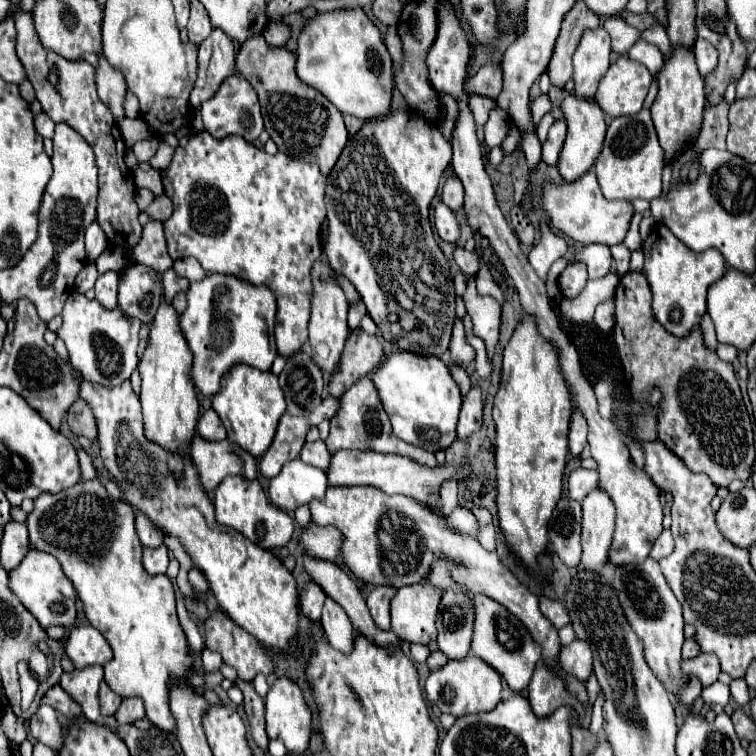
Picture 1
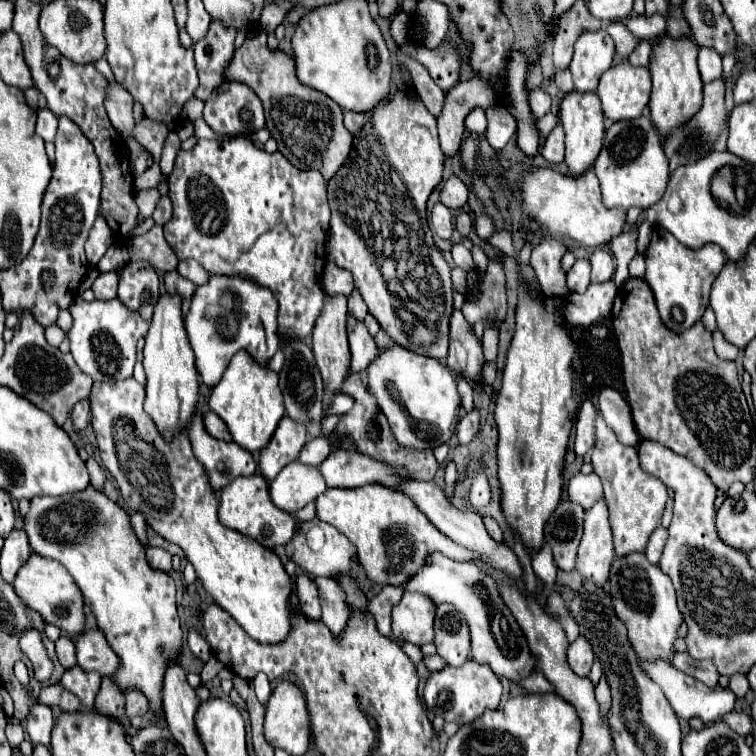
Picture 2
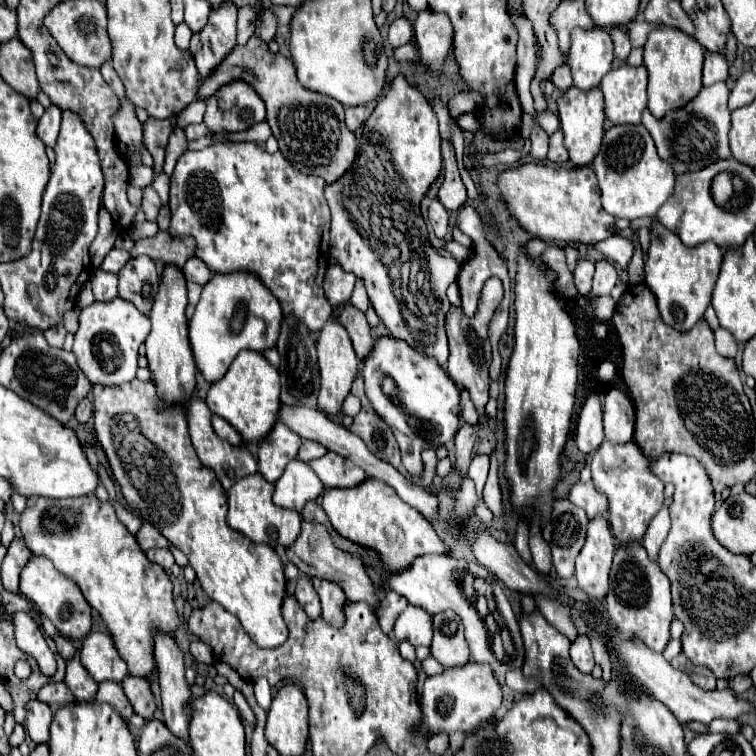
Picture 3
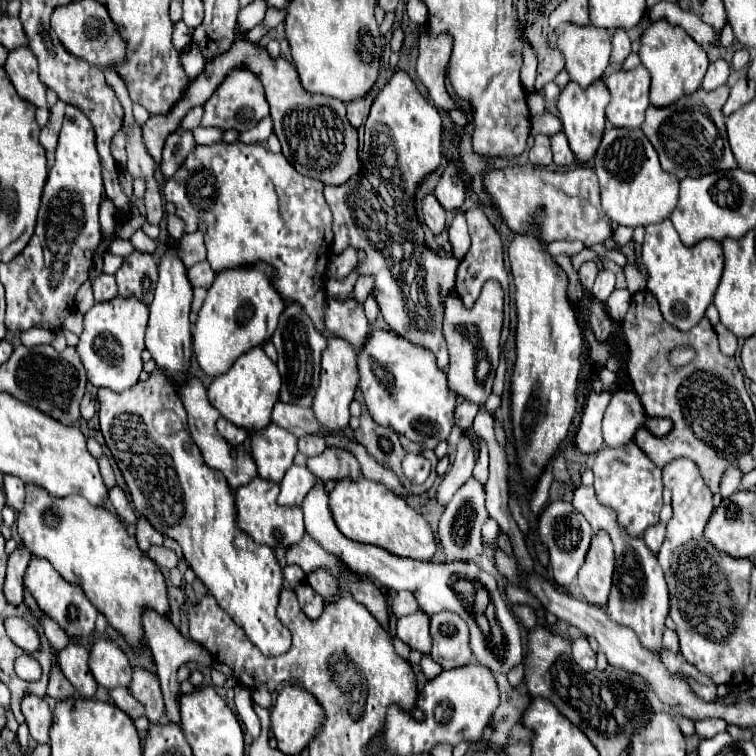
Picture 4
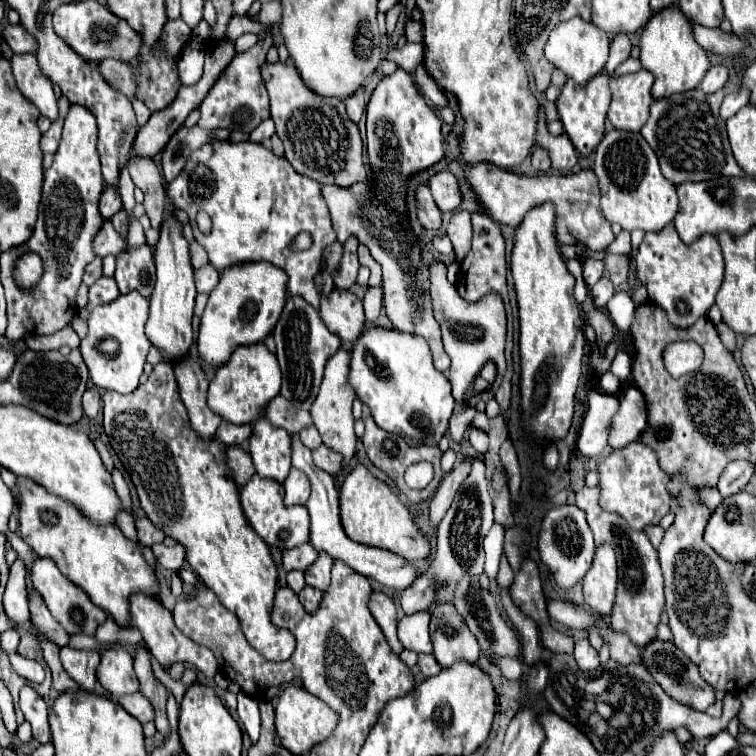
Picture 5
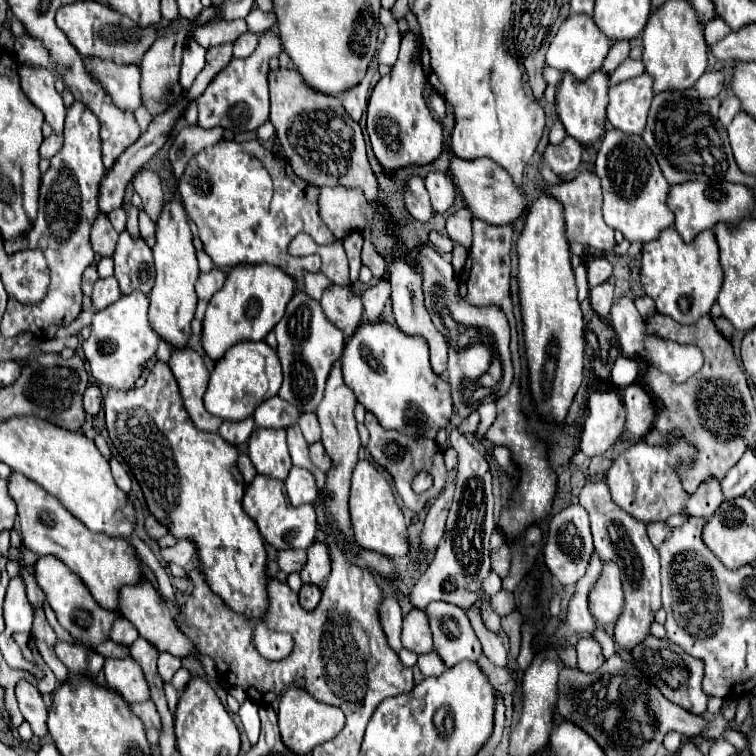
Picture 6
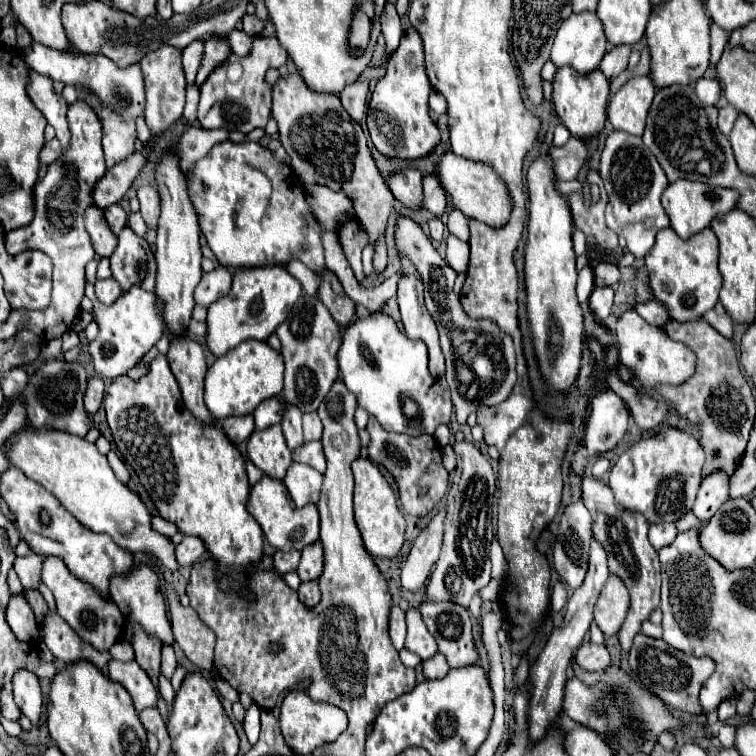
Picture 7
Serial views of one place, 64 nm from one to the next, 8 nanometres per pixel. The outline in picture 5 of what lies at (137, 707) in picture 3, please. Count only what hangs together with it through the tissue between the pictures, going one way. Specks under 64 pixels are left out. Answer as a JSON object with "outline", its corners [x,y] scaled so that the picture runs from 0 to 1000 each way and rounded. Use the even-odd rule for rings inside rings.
{"outline":[[[183,854],[180,873],[177,873],[177,889],[180,889],[183,902],[185,902],[185,918],[190,923],[196,923],[198,931],[204,934],[204,960],[206,960],[209,971],[214,976],[222,976],[222,968],[225,968],[225,958],[220,950],[222,913],[217,910],[214,902],[206,899],[204,889],[198,884],[198,865],[190,854]]]}

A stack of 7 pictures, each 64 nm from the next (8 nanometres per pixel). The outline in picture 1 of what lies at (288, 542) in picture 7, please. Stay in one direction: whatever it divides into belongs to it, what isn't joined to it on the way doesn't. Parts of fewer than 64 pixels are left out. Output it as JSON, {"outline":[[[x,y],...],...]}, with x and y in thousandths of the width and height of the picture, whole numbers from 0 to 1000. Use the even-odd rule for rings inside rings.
{"outline":[[[315,630],[296,632],[283,651],[283,675],[286,675],[288,693],[317,704],[323,712],[328,712],[333,720],[339,720],[349,728],[376,725],[389,706],[389,688],[378,677],[373,677],[362,667],[357,667],[344,638],[339,638],[339,635],[333,640],[328,640],[328,635],[323,638]]]}

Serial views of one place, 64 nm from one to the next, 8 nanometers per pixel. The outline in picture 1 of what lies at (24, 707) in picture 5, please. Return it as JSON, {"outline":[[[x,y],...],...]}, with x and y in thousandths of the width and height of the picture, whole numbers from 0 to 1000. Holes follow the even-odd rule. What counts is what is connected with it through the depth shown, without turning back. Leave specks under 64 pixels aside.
{"outline":[[[56,931],[48,939],[48,944],[40,950],[37,966],[50,981],[61,984],[71,995],[79,995],[79,989],[82,989],[82,963],[79,963],[79,955],[77,955],[74,942],[69,937]]]}

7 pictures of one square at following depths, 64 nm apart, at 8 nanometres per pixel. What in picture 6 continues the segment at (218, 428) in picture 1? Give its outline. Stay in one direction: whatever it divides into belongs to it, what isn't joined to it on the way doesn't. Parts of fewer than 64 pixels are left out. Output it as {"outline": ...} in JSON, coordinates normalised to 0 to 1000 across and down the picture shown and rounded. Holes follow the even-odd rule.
{"outline":[[[325,553],[320,558],[294,558],[288,574],[307,590],[317,590],[328,582],[328,577],[336,569],[336,556]]]}

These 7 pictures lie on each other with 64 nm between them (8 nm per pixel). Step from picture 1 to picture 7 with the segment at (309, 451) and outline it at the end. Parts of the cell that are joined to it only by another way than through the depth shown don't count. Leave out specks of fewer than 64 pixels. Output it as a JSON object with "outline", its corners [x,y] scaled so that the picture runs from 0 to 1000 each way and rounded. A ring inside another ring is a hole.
{"outline":[[[405,545],[399,550],[399,558],[402,558],[402,582],[405,585],[426,579],[426,561],[423,561],[423,553],[418,545]]]}

